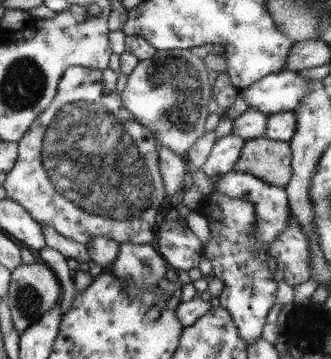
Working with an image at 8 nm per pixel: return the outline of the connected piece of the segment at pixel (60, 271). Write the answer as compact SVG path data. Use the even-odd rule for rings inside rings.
M44 246L40 251L35 254L40 262L44 263L54 277L58 279L61 287L61 296L58 302L60 314L64 315L69 309L70 303L75 295L75 287L73 284L74 273L68 269L66 260L56 250Z

